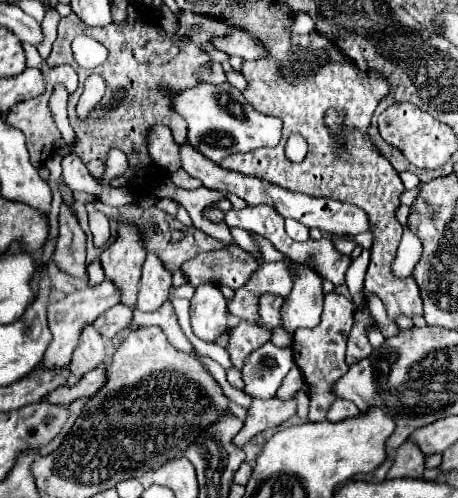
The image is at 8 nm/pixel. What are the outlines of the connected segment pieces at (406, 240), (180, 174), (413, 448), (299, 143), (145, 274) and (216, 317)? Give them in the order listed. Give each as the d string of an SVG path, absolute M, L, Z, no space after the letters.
M404 227L402 243L400 243L398 255L396 255L394 263L392 263L392 273L396 277L404 279L406 275L412 273L412 269L418 263L420 255L422 255L422 243L420 243L420 239L408 227Z
M182 168L178 169L178 171L171 176L171 180L176 186L187 190L194 190L201 187L201 181L191 177Z
M404 443L400 449L396 449L394 465L390 467L386 479L396 479L396 477L412 477L420 479L424 473L424 453L420 453L418 445L414 443Z
M290 135L286 143L286 155L290 161L302 161L306 157L306 141L300 135Z
M150 253L144 261L144 267L142 267L136 309L144 311L144 313L156 311L164 301L168 301L170 283L172 283L172 275L164 269L162 261Z
M204 283L196 289L190 305L190 325L192 333L206 343L214 343L226 331L226 299L214 283Z

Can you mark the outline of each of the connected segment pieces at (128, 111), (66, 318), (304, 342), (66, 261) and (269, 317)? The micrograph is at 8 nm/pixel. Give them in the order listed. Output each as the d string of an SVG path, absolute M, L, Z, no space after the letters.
M138 7L138 19L136 21L128 19L126 25L110 23L108 27L88 27L74 13L70 13L68 17L60 19L58 39L54 41L52 53L46 59L46 63L52 67L64 65L64 63L76 65L76 61L72 59L72 51L70 51L70 43L74 41L76 35L88 35L108 49L108 59L102 63L100 69L94 69L94 73L104 77L106 93L104 93L102 101L94 107L94 111L84 121L76 115L76 103L82 93L82 83L92 71L80 69L80 67L76 69L80 85L78 85L78 91L68 97L68 119L76 133L72 153L82 159L82 163L88 167L88 171L94 175L94 179L102 179L104 171L106 171L108 151L110 149L124 151L128 157L128 169L124 175L114 177L110 181L110 185L112 187L132 187L135 190L152 189L154 182L150 181L156 181L156 178L152 177L159 175L162 179L160 170L155 167L154 161L148 153L148 133L154 125L162 123L162 125L170 127L174 141L178 145L186 141L184 119L170 109L170 101L168 101L168 97L164 97L160 93L158 85L168 83L174 91L182 91L190 85L198 85L198 81L194 79L194 69L198 69L200 65L210 61L208 55L200 49L200 43L210 41L214 35L228 35L234 31L234 27L230 27L228 23L222 23L222 21L216 21L210 17L198 17L194 13L180 13L178 15L180 29L174 39L168 39L166 31L162 27L144 23L142 15L146 15L146 13L142 7Z
M104 281L98 287L80 289L80 291L68 295L66 299L62 299L58 303L50 303L48 305L48 327L50 327L50 333L52 333L52 343L48 345L48 349L44 353L44 361L40 363L40 367L66 369L70 365L72 351L76 349L78 335L80 335L82 327L92 323L98 315L102 315L106 309L110 309L112 305L118 305L118 303L120 303L120 293L110 281Z
M328 293L322 311L322 323L314 329L298 329L294 335L294 345L292 345L294 363L302 371L302 377L310 389L310 411L308 411L310 421L324 421L330 405L336 401L332 385L348 371L344 353L346 353L346 337L352 325L354 325L354 303L342 295Z
M62 203L62 213L58 215L58 223L60 223L58 227L60 235L54 251L54 263L58 265L58 269L62 269L72 277L86 277L86 265L84 265L86 235L84 231L80 231L78 219L66 203Z
M265 293L260 297L258 301L258 313L260 313L260 319L264 321L264 325L268 327L278 327L282 321L280 321L280 307L282 307L283 297Z

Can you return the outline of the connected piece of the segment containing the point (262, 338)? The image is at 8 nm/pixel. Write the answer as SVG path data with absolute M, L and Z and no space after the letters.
M240 321L236 327L230 329L230 341L226 345L226 351L230 355L230 361L236 369L242 369L244 357L252 353L256 347L264 345L272 337L272 331L264 325Z

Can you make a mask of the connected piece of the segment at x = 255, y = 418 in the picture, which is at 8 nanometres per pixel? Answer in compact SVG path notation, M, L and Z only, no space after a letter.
M274 397L274 399L254 399L252 405L248 407L248 415L244 419L240 433L236 433L236 437L232 441L234 441L236 447L244 447L254 435L282 425L292 415L296 415L294 397L290 401L280 401L278 397Z

